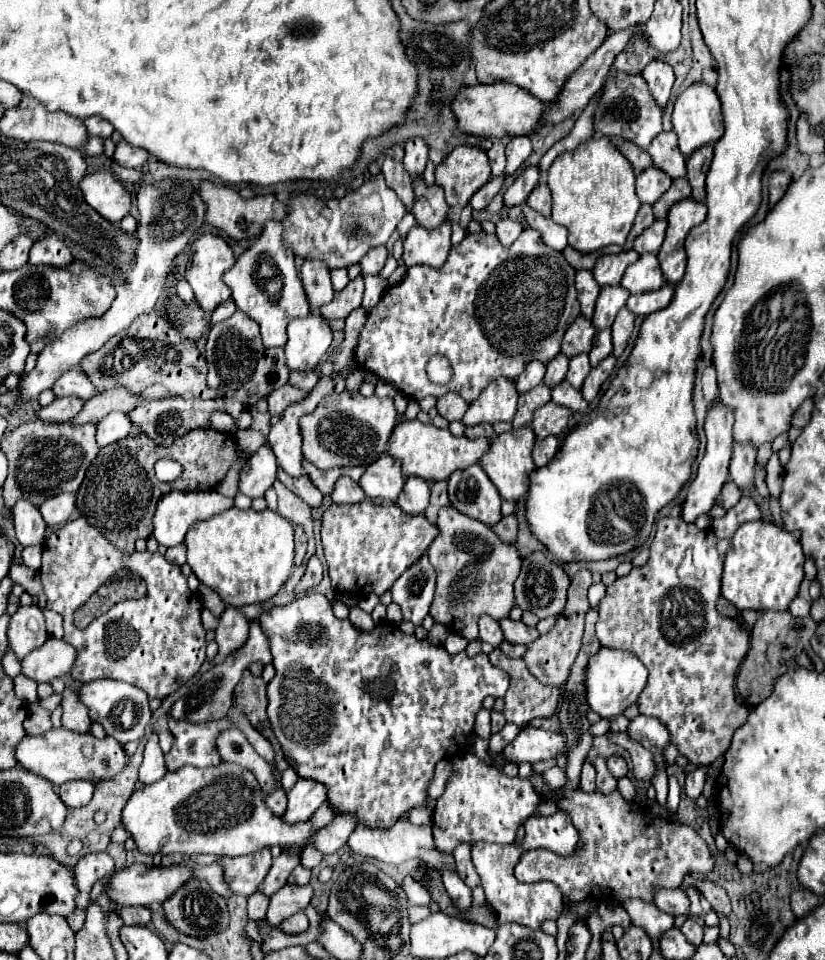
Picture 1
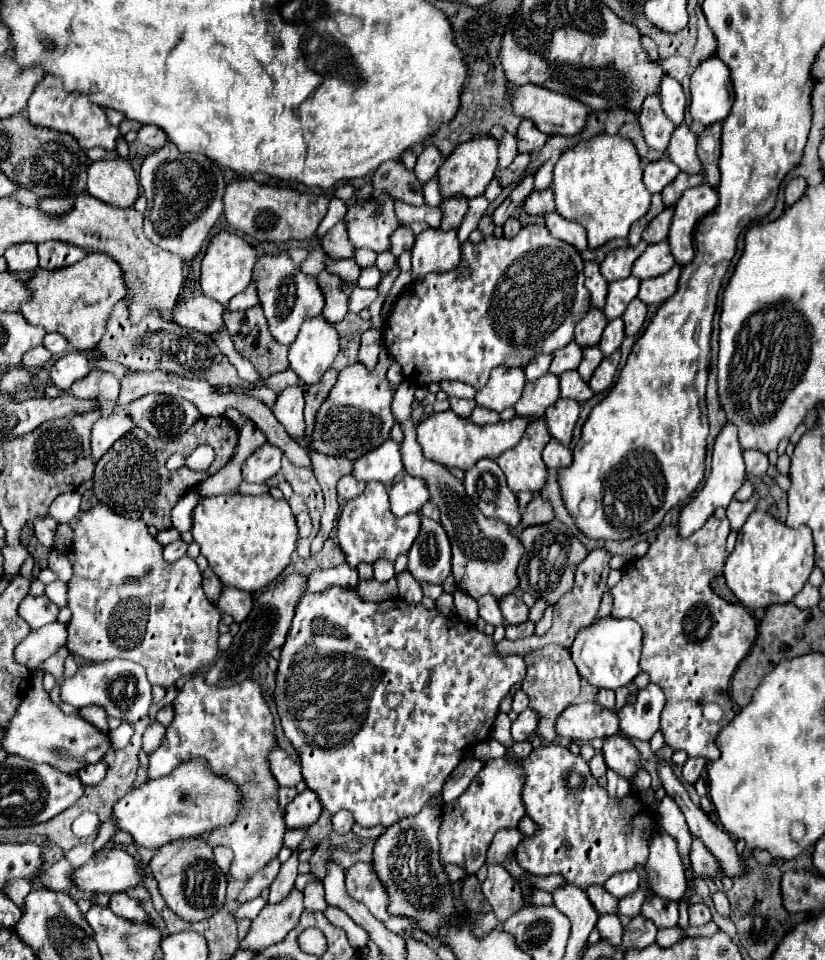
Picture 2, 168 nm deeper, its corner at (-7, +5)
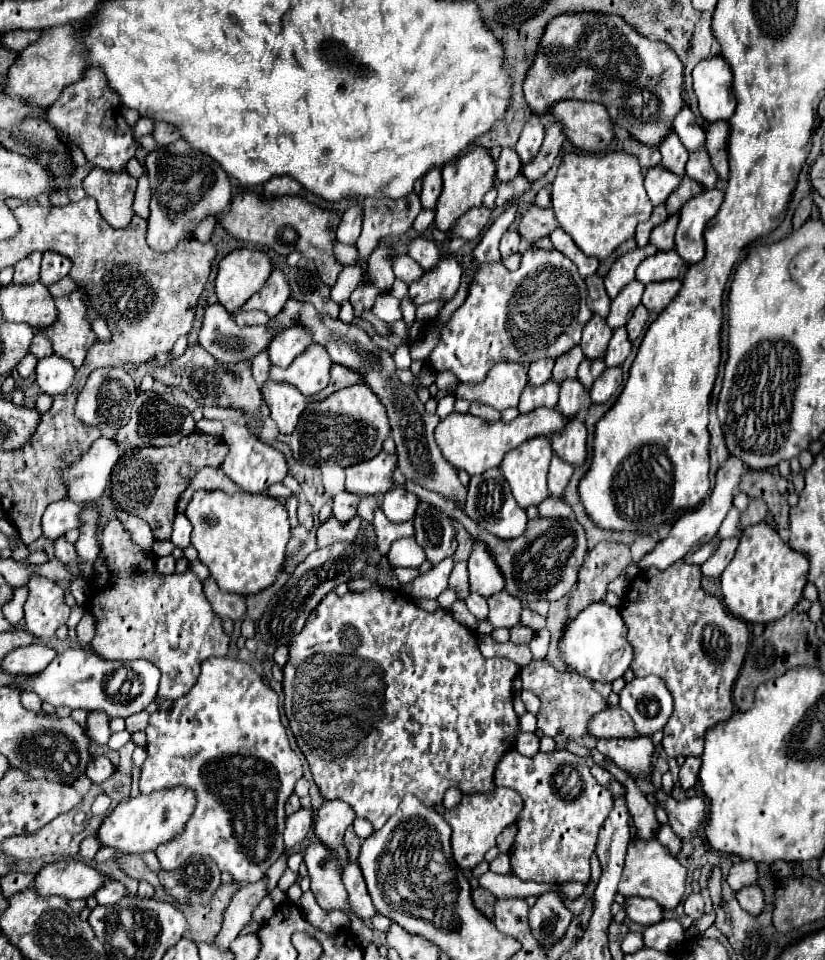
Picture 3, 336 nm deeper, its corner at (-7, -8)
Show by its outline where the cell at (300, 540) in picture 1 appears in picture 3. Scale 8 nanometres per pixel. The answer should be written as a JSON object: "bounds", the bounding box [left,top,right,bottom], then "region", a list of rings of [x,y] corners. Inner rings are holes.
{"bounds":[298,501,314,529],"region":[[[300,501],[300,503],[298,503],[298,521],[300,521],[300,525],[302,525],[304,529],[312,529],[312,521],[314,521],[314,517],[312,517],[312,507],[310,507],[306,501]]]}

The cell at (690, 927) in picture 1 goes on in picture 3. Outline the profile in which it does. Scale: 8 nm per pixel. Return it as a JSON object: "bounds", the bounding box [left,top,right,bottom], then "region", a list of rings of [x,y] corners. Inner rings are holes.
{"bounds":[684,893,704,921],"region":[[[690,893],[686,897],[686,901],[684,901],[684,911],[692,921],[696,921],[700,915],[704,915],[704,899],[702,899],[702,895],[700,893]]]}

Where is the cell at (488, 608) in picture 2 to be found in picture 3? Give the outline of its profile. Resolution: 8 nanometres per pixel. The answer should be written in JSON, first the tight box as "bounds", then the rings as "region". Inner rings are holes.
{"bounds":[466,593,488,621],"region":[[[468,593],[468,597],[466,597],[466,605],[468,605],[468,609],[470,609],[470,613],[472,615],[476,615],[480,621],[484,621],[486,619],[486,609],[488,609],[488,603],[486,603],[486,599],[482,597],[482,595],[478,595],[478,593]]]}

